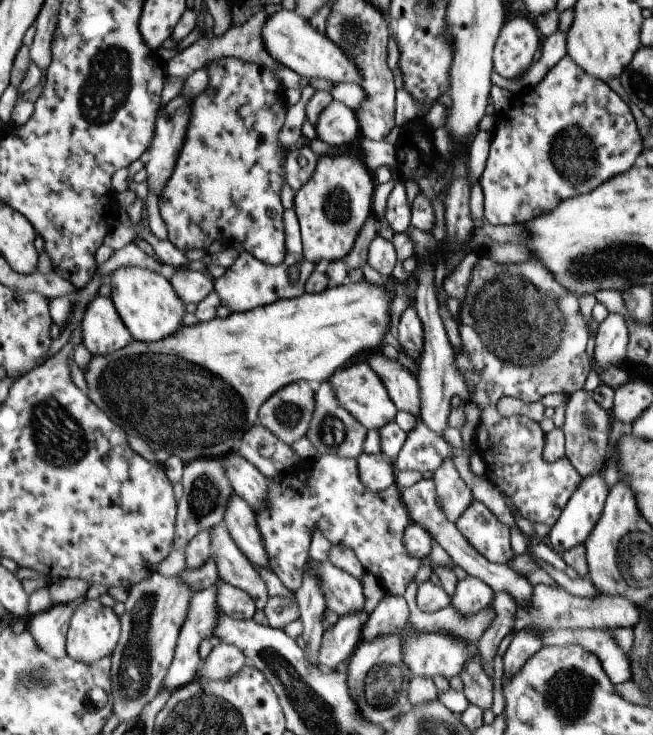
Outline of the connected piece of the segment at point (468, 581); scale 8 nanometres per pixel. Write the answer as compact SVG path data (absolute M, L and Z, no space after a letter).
M465 576L455 582L453 595L450 597L450 604L463 616L475 614L477 610L483 610L490 606L493 599L491 588L473 576Z

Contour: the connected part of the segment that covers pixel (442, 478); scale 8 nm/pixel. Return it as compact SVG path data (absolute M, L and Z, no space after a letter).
M451 449L451 452L454 453L443 460L443 464L433 473L430 480L435 486L435 498L438 499L442 514L453 523L472 502L473 496L453 467L453 457L458 451Z

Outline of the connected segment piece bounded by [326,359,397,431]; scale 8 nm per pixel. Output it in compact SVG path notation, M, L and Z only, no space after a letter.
M365 360L355 361L351 366L345 366L341 370L335 370L327 381L331 390L335 392L335 400L339 406L343 406L352 418L356 419L367 431L379 430L385 424L393 422L396 416L395 406L391 403L379 376L367 366Z

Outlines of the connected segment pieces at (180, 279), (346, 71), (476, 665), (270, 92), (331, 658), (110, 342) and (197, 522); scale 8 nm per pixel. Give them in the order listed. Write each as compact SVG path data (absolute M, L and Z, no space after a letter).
M177 270L168 282L185 305L197 305L209 292L214 291L214 280L207 278L201 272Z
M279 10L265 20L265 26L261 28L263 49L271 58L282 66L293 70L299 78L327 79L335 83L359 84L361 74L347 54L339 48L335 42L331 42L327 36L294 11Z
M471 658L458 676L463 682L462 693L465 699L481 711L489 709L493 694L492 680L485 675L481 662L477 658Z
M239 58L211 60L204 69L209 78L207 88L190 100L189 122L182 148L169 180L157 197L159 216L167 231L166 240L181 253L206 250L214 241L227 245L235 242L257 261L277 266L285 256L280 188L285 183L283 162L287 150L277 140L288 109L282 99L284 89L269 70Z
M349 612L338 616L337 622L322 634L317 654L320 670L335 671L342 667L358 646L364 613Z
M96 295L87 304L80 324L81 344L91 357L109 355L132 340L109 297Z
M219 457L197 458L185 463L181 476L181 498L176 503L174 519L174 548L184 550L187 542L201 530L210 530L222 524L225 506L229 496L233 494L231 484L227 481L227 474L221 466Z

